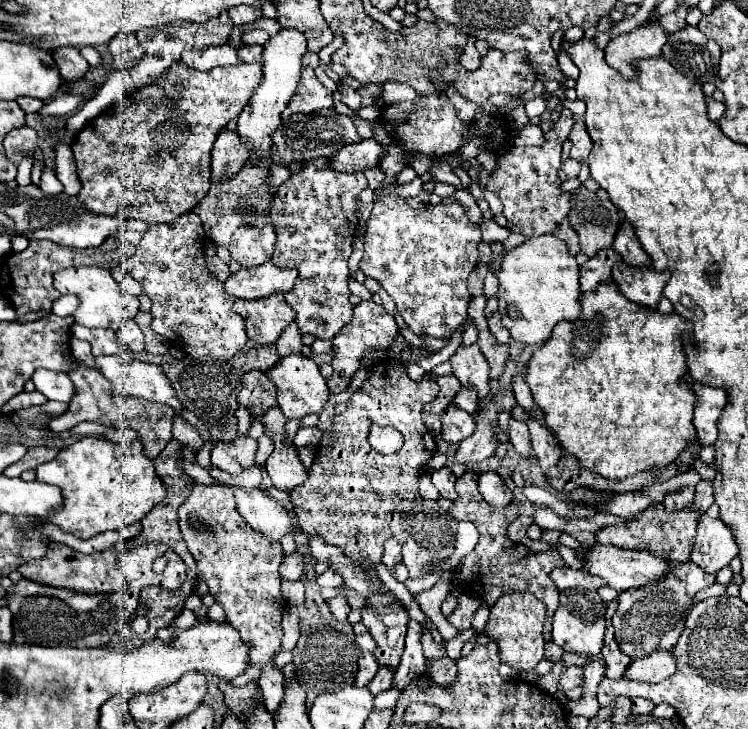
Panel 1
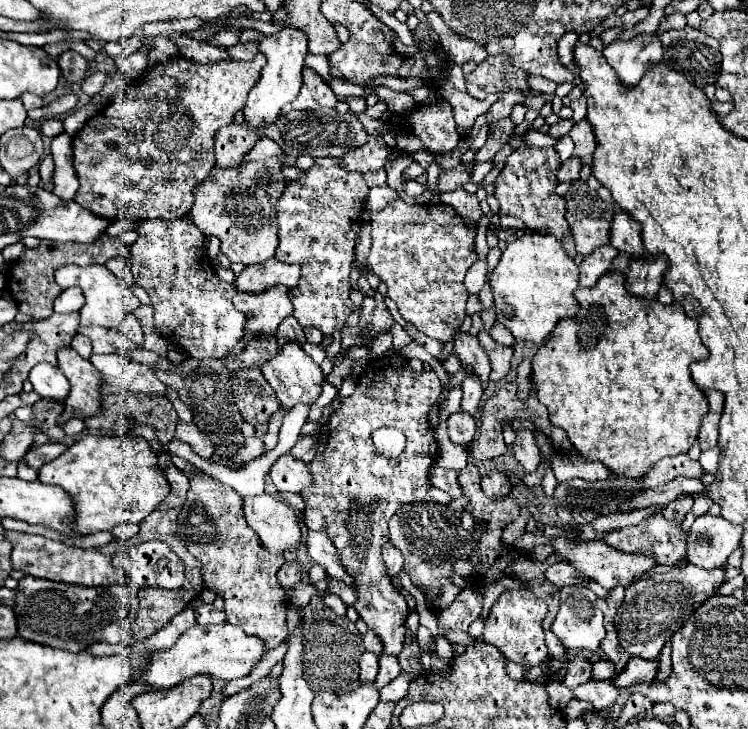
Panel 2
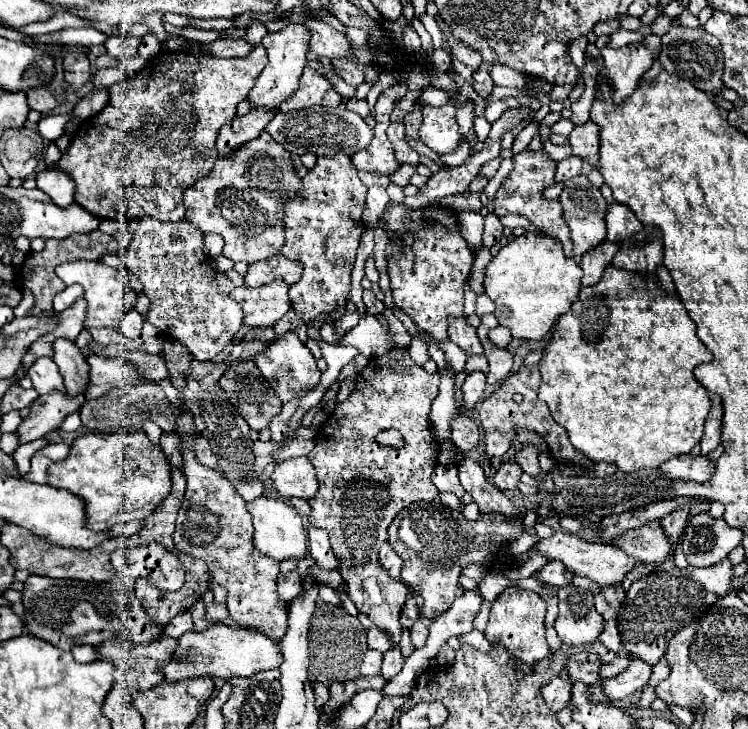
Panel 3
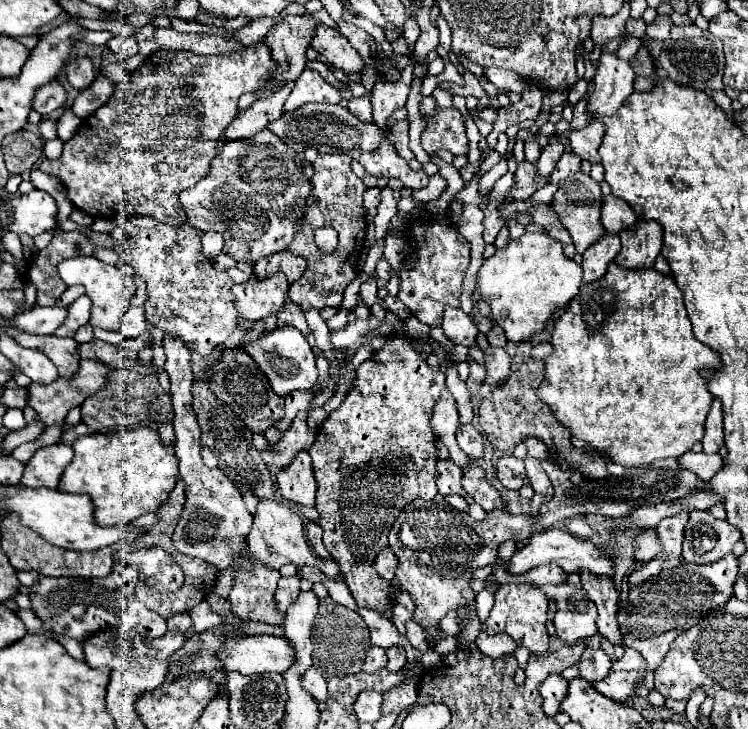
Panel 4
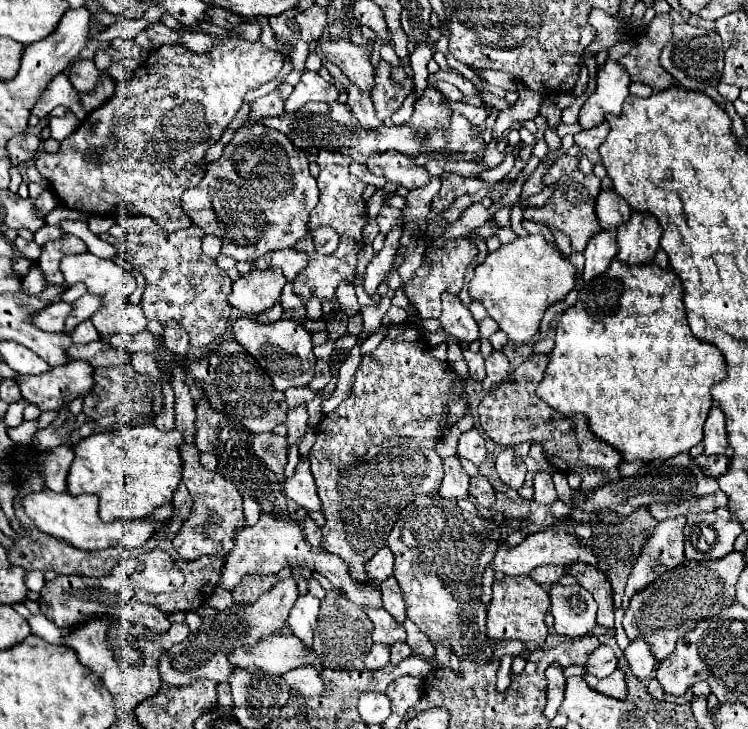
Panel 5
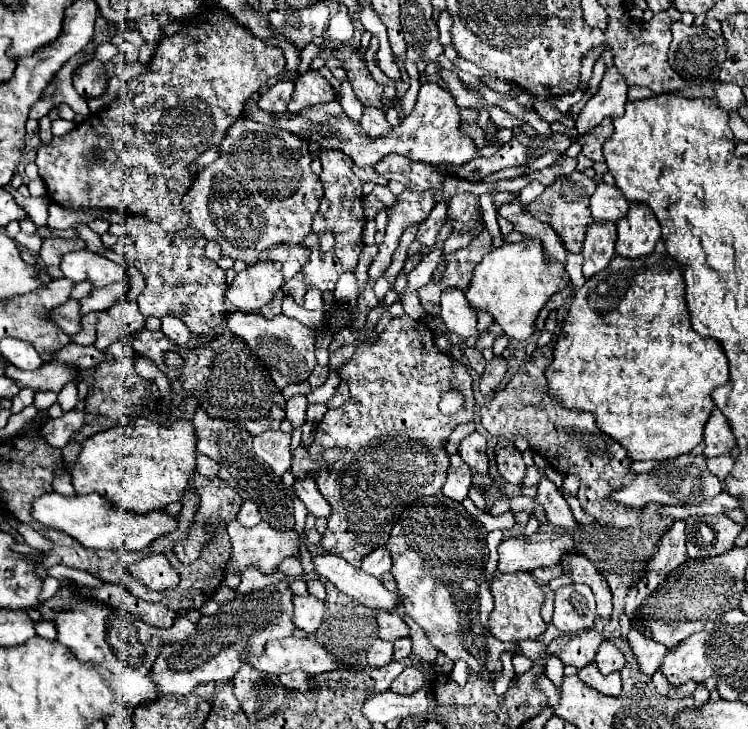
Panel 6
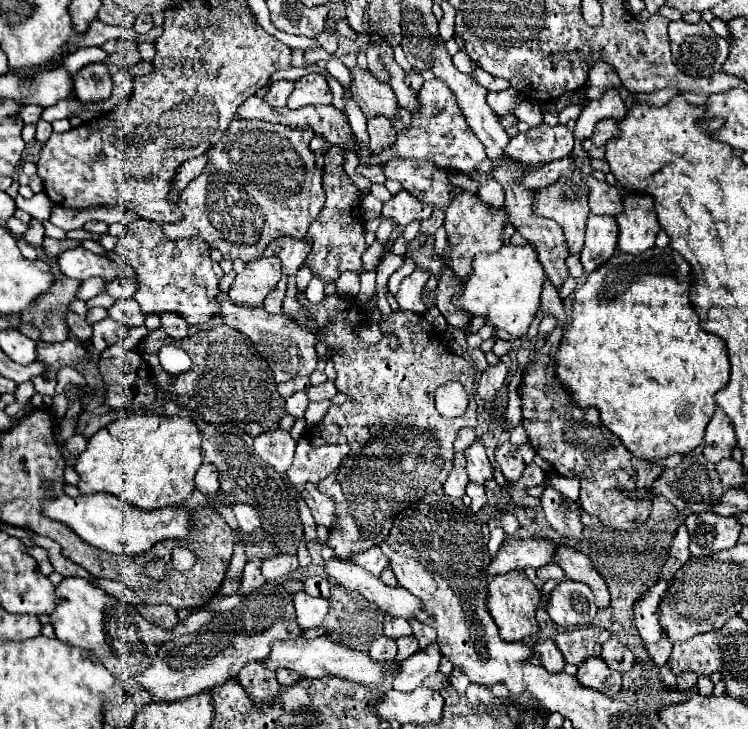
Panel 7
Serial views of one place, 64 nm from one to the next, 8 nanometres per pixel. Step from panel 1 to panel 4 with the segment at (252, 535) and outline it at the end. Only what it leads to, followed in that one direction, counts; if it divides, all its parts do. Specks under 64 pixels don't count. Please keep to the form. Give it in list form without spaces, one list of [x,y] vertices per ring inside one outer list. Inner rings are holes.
[[[164,336],[162,340],[166,352],[164,370],[170,376],[170,396],[174,404],[174,432],[176,432],[176,456],[180,460],[180,476],[186,482],[186,504],[182,508],[180,520],[172,534],[172,544],[178,552],[186,556],[198,556],[218,568],[218,572],[230,570],[236,556],[248,556],[246,536],[252,528],[252,514],[248,512],[238,488],[232,484],[222,470],[206,468],[200,458],[200,426],[196,422],[192,402],[192,368],[190,368],[190,350],[176,336]],[[250,560],[246,566],[238,568],[228,596],[230,612],[242,620],[282,626],[286,614],[280,612],[274,602],[278,578],[278,570],[258,560]]]

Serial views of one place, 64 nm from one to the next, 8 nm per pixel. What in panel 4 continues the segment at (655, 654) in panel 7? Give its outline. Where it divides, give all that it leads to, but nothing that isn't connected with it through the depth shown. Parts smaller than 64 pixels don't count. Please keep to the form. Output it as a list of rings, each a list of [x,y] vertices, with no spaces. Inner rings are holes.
[[[626,648],[624,656],[622,656],[620,660],[614,660],[614,662],[612,662],[610,672],[618,672],[618,670],[632,670],[632,668],[644,668],[644,672],[648,670],[648,666],[646,666],[646,662],[644,662],[642,654],[640,654],[640,652],[636,652],[636,650]]]

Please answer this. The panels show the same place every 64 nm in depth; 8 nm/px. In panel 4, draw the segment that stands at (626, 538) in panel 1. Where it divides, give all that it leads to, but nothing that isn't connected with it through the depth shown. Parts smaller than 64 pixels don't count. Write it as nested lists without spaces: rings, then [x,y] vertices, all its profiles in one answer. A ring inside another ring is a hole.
[[[646,528],[634,538],[634,558],[640,562],[650,562],[656,554],[662,552],[662,544],[656,528]]]

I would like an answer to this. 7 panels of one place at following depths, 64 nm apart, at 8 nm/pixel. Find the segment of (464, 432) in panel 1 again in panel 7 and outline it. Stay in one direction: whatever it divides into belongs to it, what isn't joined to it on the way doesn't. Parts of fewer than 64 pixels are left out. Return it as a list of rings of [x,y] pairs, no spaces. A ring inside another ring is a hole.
[[[476,438],[474,444],[464,450],[464,456],[466,456],[466,464],[468,464],[468,476],[472,482],[484,484],[486,480],[492,478],[492,466],[488,462],[488,456],[486,456],[486,450],[484,450],[484,444],[480,442],[480,438]]]

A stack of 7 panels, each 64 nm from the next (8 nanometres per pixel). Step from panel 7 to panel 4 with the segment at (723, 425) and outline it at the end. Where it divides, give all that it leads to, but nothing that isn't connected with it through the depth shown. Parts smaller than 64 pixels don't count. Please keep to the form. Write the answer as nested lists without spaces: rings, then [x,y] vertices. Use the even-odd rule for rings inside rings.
[[[718,398],[712,400],[710,414],[706,418],[706,434],[702,438],[702,446],[706,454],[714,454],[720,446],[724,446],[724,432],[722,432],[722,404]]]

